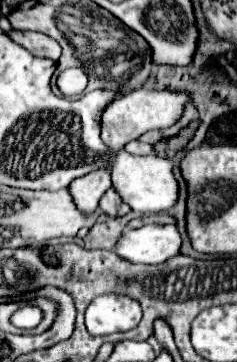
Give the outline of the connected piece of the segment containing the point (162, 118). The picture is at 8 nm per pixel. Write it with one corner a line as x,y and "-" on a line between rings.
140,87
138,91
130,91
122,97
118,97
116,101
112,101
112,105
108,105
108,109
104,111
102,117
102,141
106,143
108,149
124,149
124,145
132,139
138,139
140,135
144,135
146,131
152,129
166,129
172,127
184,113
184,107
190,101
188,91
160,91
156,87

